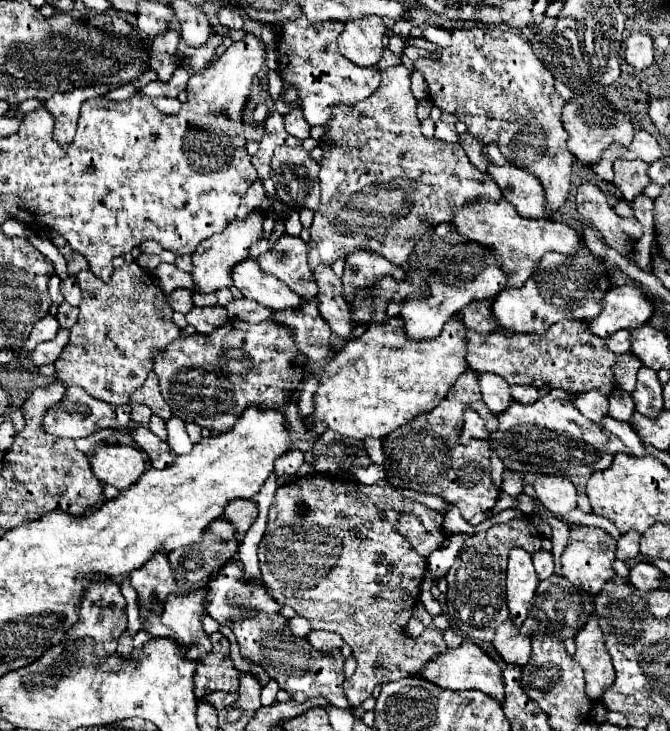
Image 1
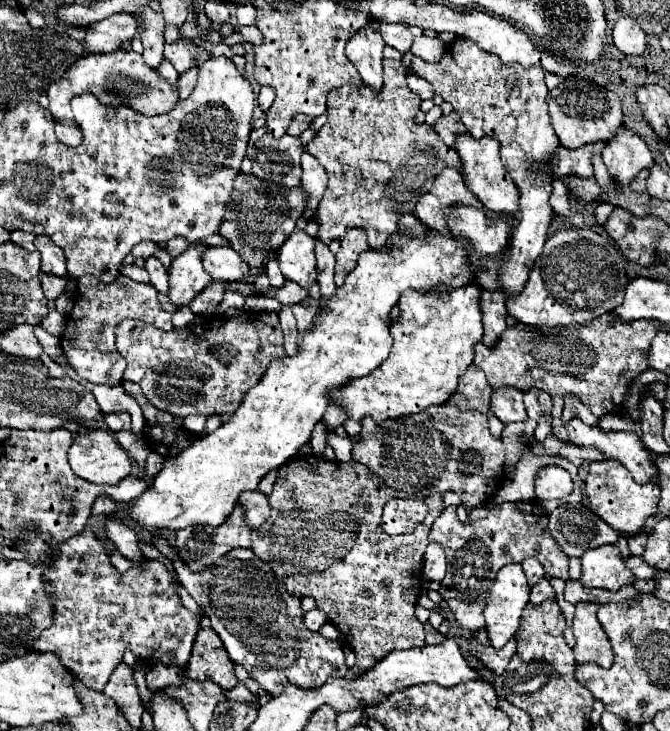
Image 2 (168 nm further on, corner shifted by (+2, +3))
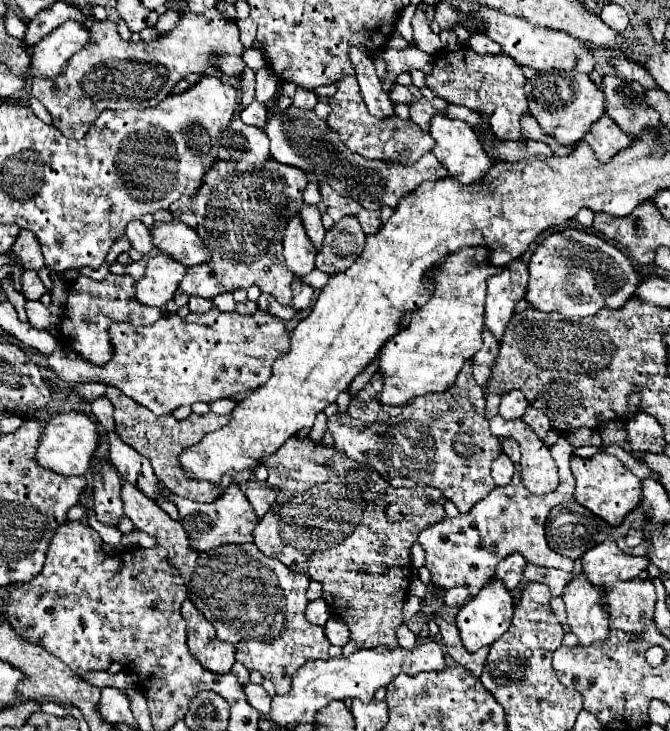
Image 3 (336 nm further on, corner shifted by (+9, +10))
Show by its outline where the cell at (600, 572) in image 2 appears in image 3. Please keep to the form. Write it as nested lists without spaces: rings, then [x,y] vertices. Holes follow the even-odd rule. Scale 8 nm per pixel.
[[[603,541],[589,549],[583,557],[583,575],[593,585],[611,585],[617,581],[635,579],[643,569],[647,569],[647,557],[625,555],[615,541]]]

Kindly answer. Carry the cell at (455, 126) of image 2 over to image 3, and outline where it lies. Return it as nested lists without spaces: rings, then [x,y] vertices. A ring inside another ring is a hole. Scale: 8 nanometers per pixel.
[[[425,97],[411,101],[411,119],[413,119],[417,125],[421,125],[421,129],[425,129],[427,133],[429,133],[429,119],[435,117],[437,113],[439,113],[439,111],[437,111]]]

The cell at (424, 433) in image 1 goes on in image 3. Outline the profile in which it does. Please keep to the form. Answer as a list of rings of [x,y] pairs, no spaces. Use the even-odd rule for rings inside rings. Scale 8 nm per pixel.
[[[469,359],[457,375],[455,385],[451,385],[463,387],[463,395],[453,393],[453,389],[447,393],[431,393],[417,397],[397,409],[385,409],[385,405],[377,405],[377,395],[369,395],[371,399],[363,399],[357,395],[349,403],[345,415],[337,413],[329,417],[327,429],[335,439],[335,447],[341,449],[347,457],[375,469],[393,487],[415,487],[419,483],[431,485],[437,487],[449,501],[453,501],[459,511],[469,511],[481,497],[485,497],[495,487],[491,477],[491,463],[501,455],[499,439],[489,431],[489,421],[485,419],[483,391],[471,371],[473,367]]]

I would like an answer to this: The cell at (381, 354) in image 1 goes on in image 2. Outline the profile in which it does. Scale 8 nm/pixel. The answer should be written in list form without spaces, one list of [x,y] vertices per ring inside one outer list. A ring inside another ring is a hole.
[[[476,282],[462,288],[444,288],[444,292],[436,288],[428,292],[404,292],[398,302],[402,318],[392,324],[394,346],[390,356],[372,374],[356,378],[332,392],[330,402],[338,404],[348,418],[360,422],[372,416],[378,424],[390,418],[418,414],[434,404],[444,404],[456,392],[458,378],[474,362],[474,346],[482,342],[480,292],[482,288]]]

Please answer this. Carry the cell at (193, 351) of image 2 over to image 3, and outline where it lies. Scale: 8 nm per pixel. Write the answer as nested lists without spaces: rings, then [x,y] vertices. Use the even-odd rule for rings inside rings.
[[[211,309],[187,317],[163,315],[149,327],[133,327],[125,321],[111,323],[109,337],[113,359],[107,365],[89,365],[71,349],[59,347],[49,357],[49,367],[69,383],[105,383],[145,405],[155,415],[167,415],[181,405],[215,399],[239,399],[269,379],[273,357],[287,353],[290,335],[282,320],[257,309],[253,315]]]

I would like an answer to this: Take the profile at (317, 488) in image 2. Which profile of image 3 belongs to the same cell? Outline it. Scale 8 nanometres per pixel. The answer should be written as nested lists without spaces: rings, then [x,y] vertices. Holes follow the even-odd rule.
[[[297,437],[293,441],[285,441],[285,445],[281,445],[281,449],[273,453],[269,461],[265,461],[265,467],[269,469],[267,483],[279,489],[279,493],[269,513],[255,525],[253,543],[259,547],[259,551],[283,561],[293,571],[307,573],[311,581],[319,581],[323,585],[323,599],[327,601],[331,613],[341,617],[351,631],[351,639],[343,647],[345,657],[375,645],[399,645],[397,627],[403,625],[401,611],[407,599],[405,589],[409,589],[409,575],[405,573],[413,571],[409,549],[425,525],[431,525],[445,515],[443,493],[435,487],[395,489],[383,481],[375,469],[345,457],[345,453],[337,451],[335,447],[315,445],[309,439],[299,441]],[[399,499],[407,499],[411,511],[403,521],[387,523],[385,505]]]

